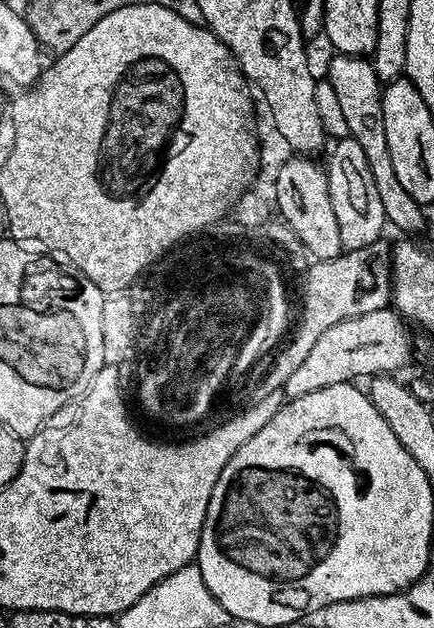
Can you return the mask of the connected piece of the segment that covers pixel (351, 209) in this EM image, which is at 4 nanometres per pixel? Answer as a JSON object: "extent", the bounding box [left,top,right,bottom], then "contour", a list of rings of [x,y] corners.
{"extent":[326,137,386,249],"contour":[[[341,137],[335,142],[332,154],[326,160],[328,190],[330,203],[334,203],[334,219],[338,219],[338,235],[342,235],[344,249],[365,248],[368,244],[381,240],[383,229],[386,229],[382,199],[378,196],[378,187],[374,187],[374,175],[370,175],[370,163],[366,163],[366,151],[358,147],[353,137]]]}

